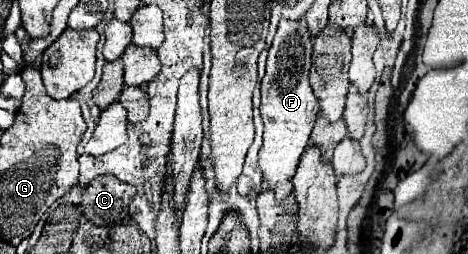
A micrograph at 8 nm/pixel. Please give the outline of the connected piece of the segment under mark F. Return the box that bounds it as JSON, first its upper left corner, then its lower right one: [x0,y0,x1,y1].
[258,19,320,199]

